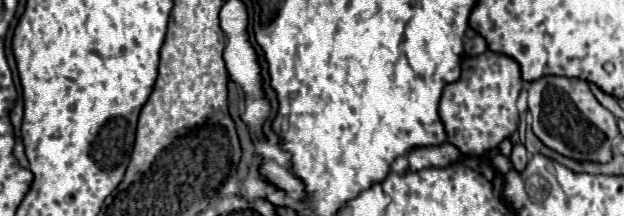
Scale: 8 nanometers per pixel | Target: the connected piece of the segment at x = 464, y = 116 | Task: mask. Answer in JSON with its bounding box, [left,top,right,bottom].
[439,50,523,156]

